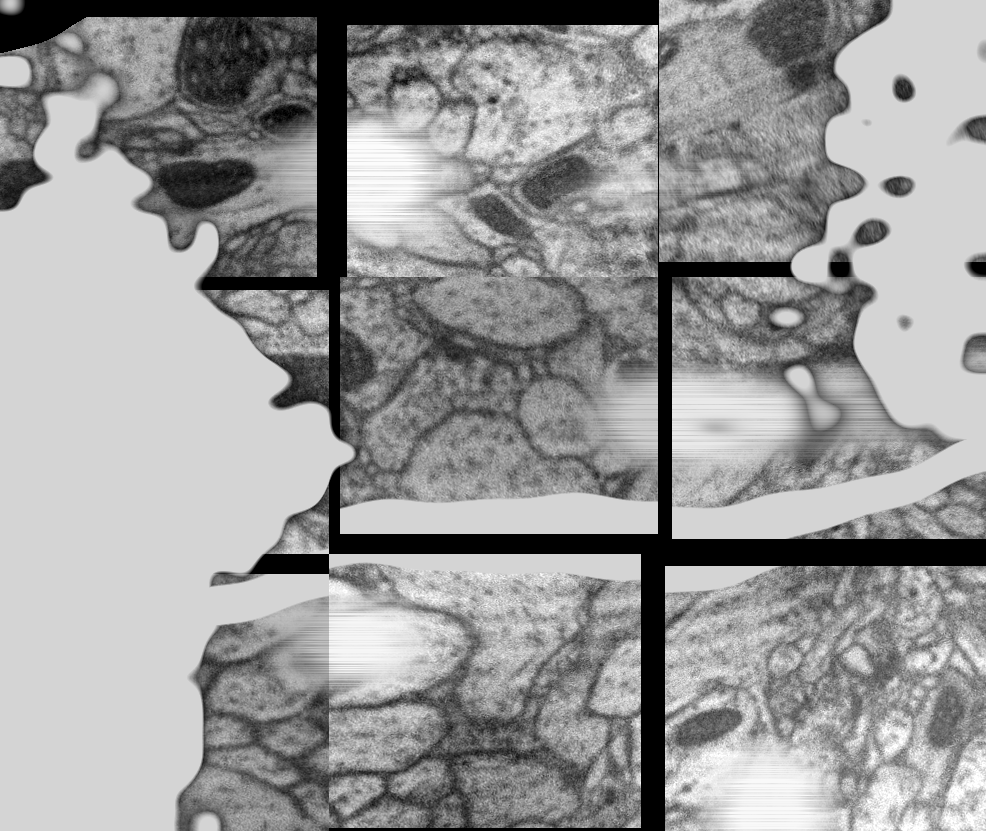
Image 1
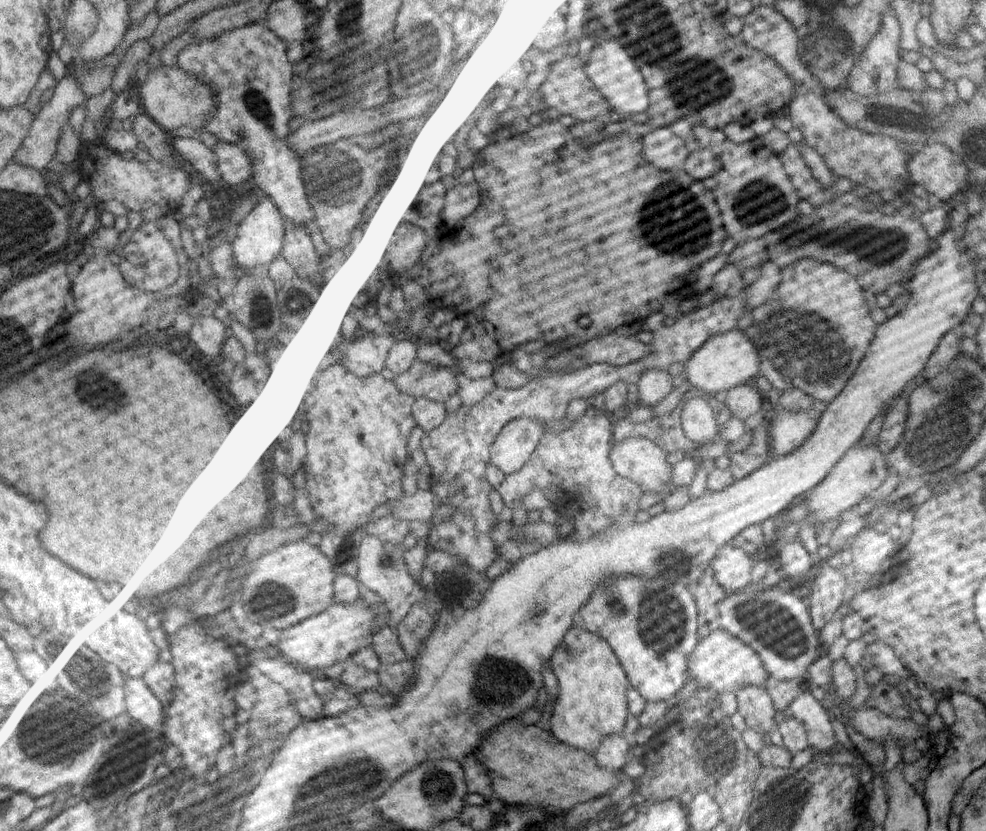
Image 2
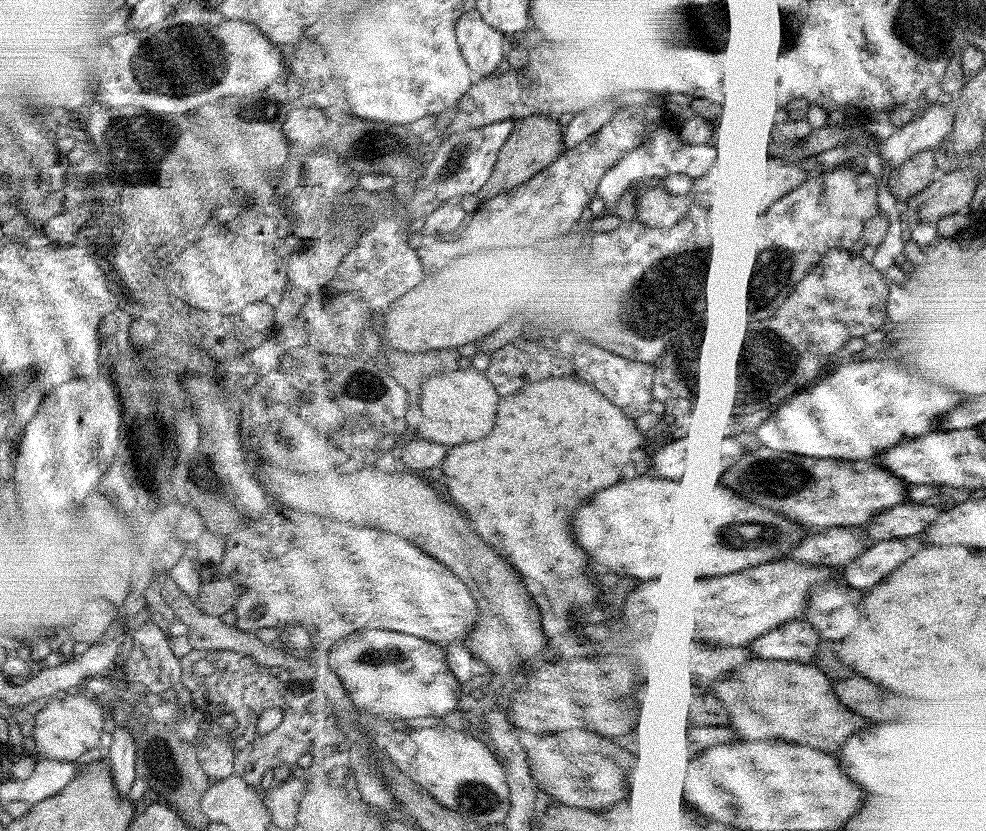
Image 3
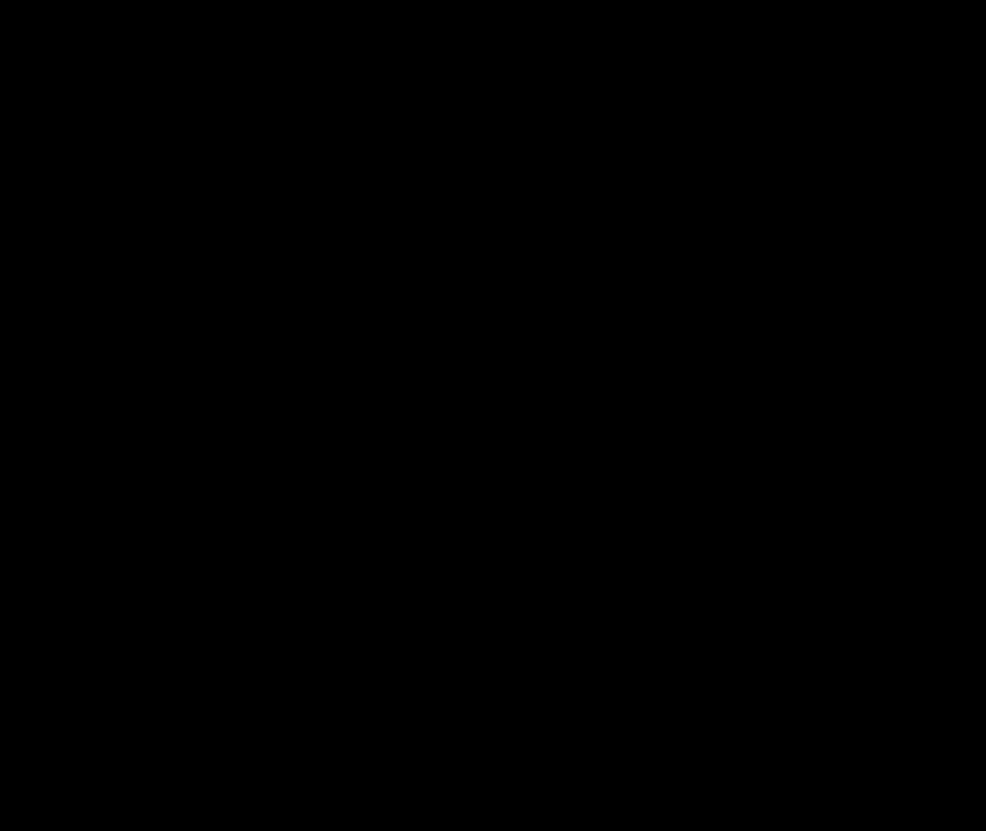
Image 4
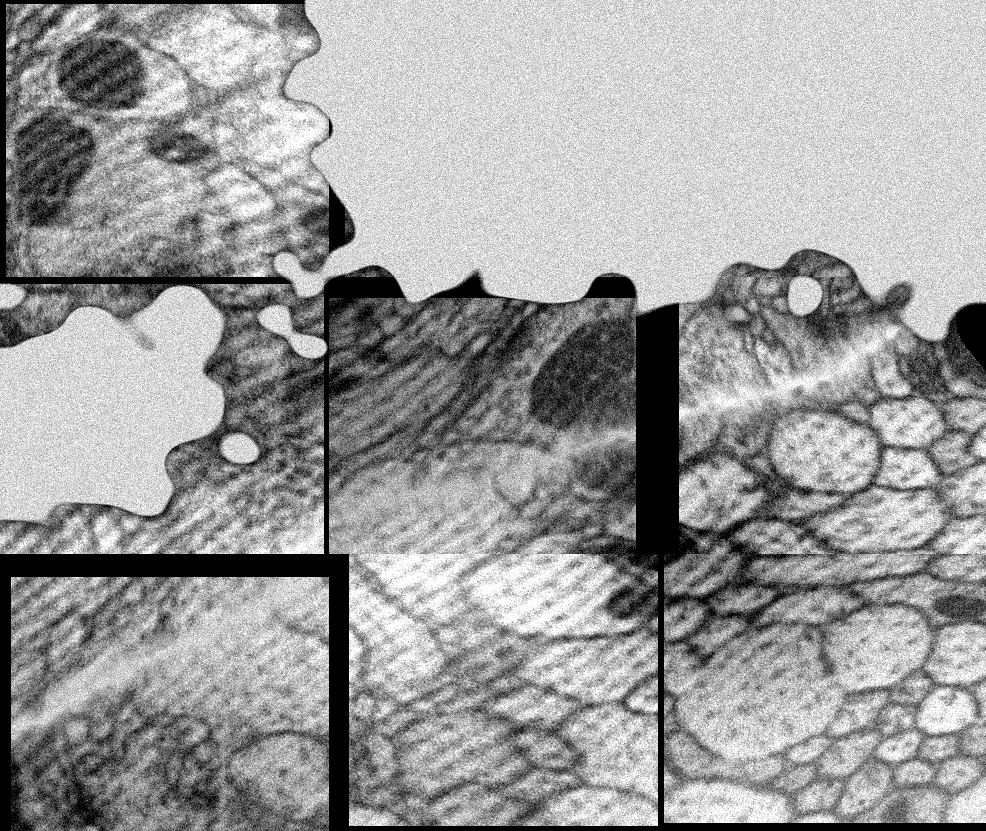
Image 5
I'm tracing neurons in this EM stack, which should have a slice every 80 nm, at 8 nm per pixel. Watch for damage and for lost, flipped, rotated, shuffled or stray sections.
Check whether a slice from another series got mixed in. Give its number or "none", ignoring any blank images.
2

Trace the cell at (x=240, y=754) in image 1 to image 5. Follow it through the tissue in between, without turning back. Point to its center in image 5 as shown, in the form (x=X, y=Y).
(x=718, y=635)

